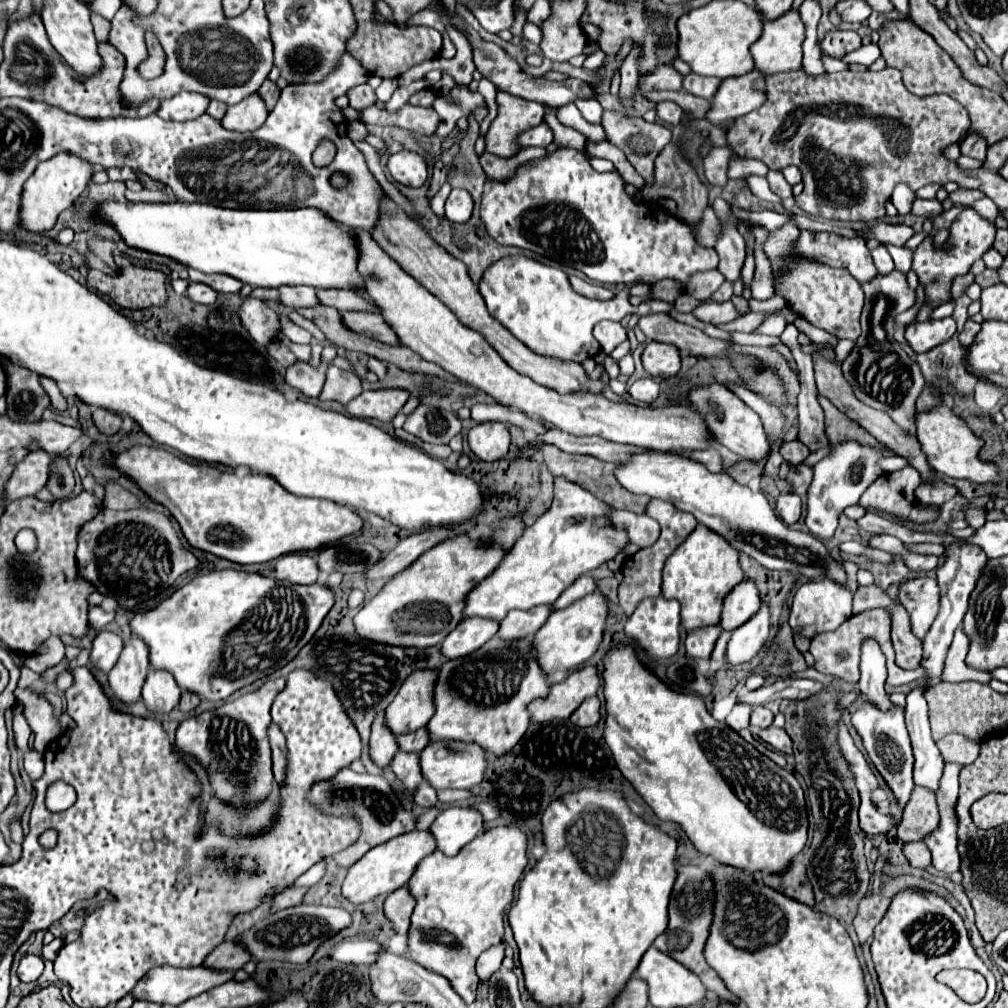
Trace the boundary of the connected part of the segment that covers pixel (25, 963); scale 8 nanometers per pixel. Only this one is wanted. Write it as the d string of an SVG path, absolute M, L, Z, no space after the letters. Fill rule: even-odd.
M24 955L20 959L20 965L18 965L18 977L20 981L28 983L28 981L36 981L44 971L44 961L42 957L38 955Z

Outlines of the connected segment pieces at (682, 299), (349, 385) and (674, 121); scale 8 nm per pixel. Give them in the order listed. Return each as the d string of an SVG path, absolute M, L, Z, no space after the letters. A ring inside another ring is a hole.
M683 292L679 295L679 297L674 302L674 307L682 313L690 313L694 311L694 309L700 305L703 301L694 299L691 295L688 295L688 293Z
M334 365L328 367L326 383L324 383L324 389L320 393L322 401L348 403L348 401L352 401L352 397L356 397L360 393L362 393L360 379L352 371L346 371L346 369L340 369Z
M660 101L656 105L656 115L658 115L658 119L662 119L668 125L678 125L680 117L682 117L682 107L672 101Z

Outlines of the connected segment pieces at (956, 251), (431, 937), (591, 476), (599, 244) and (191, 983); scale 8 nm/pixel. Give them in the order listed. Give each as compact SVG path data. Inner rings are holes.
M966 207L958 215L958 219L954 219L954 223L950 227L950 235L948 235L948 239L946 239L946 243L942 247L936 247L930 235L918 245L918 249L914 251L912 271L918 275L920 285L924 287L926 297L930 299L930 303L940 305L940 303L952 299L950 289L952 289L954 277L968 273L972 263L976 259L980 259L986 249L992 247L994 237L996 237L996 225L990 223L988 219L984 219L982 215L978 215L974 211L974 207Z
M494 827L472 839L456 857L446 857L440 851L424 857L416 867L416 873L408 881L408 891L416 901L412 913L412 925L408 931L408 955L422 967L444 975L456 993L470 1005L476 997L478 975L476 959L482 951L502 943L504 937L504 913L514 899L514 885L520 881L526 867L526 837L516 827Z
M544 445L542 449L542 457L544 457L544 463L548 467L548 471L552 475L564 475L568 477L570 481L576 481L578 485L584 485L594 497L598 497L600 501L608 503L610 507L614 509L628 509L632 513L644 513L650 497L644 497L644 495L634 495L630 491L626 491L622 485L618 485L618 479L616 479L616 463L604 463L596 457L590 457L590 455L574 455L574 453L566 453L566 451L560 451L556 449L554 445Z
M556 149L542 159L522 163L512 177L498 181L486 177L482 191L482 221L492 239L500 245L514 245L530 249L538 255L556 255L556 261L586 273L598 283L656 283L660 279L678 279L686 285L688 277L696 271L718 267L718 253L696 243L692 229L660 209L658 203L634 201L624 191L624 179L612 173L598 173L590 167L588 159L576 149Z
M154 967L150 969L130 991L136 1001L150 1001L158 1005L178 1005L190 997L196 997L224 981L230 981L234 971L218 973L204 967L172 969Z

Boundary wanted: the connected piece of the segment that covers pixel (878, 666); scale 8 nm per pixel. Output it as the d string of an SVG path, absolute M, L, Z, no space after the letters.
M864 639L862 643L862 659L860 659L860 691L862 695L878 705L880 709L888 709L892 703L884 691L886 683L886 657L876 639Z

